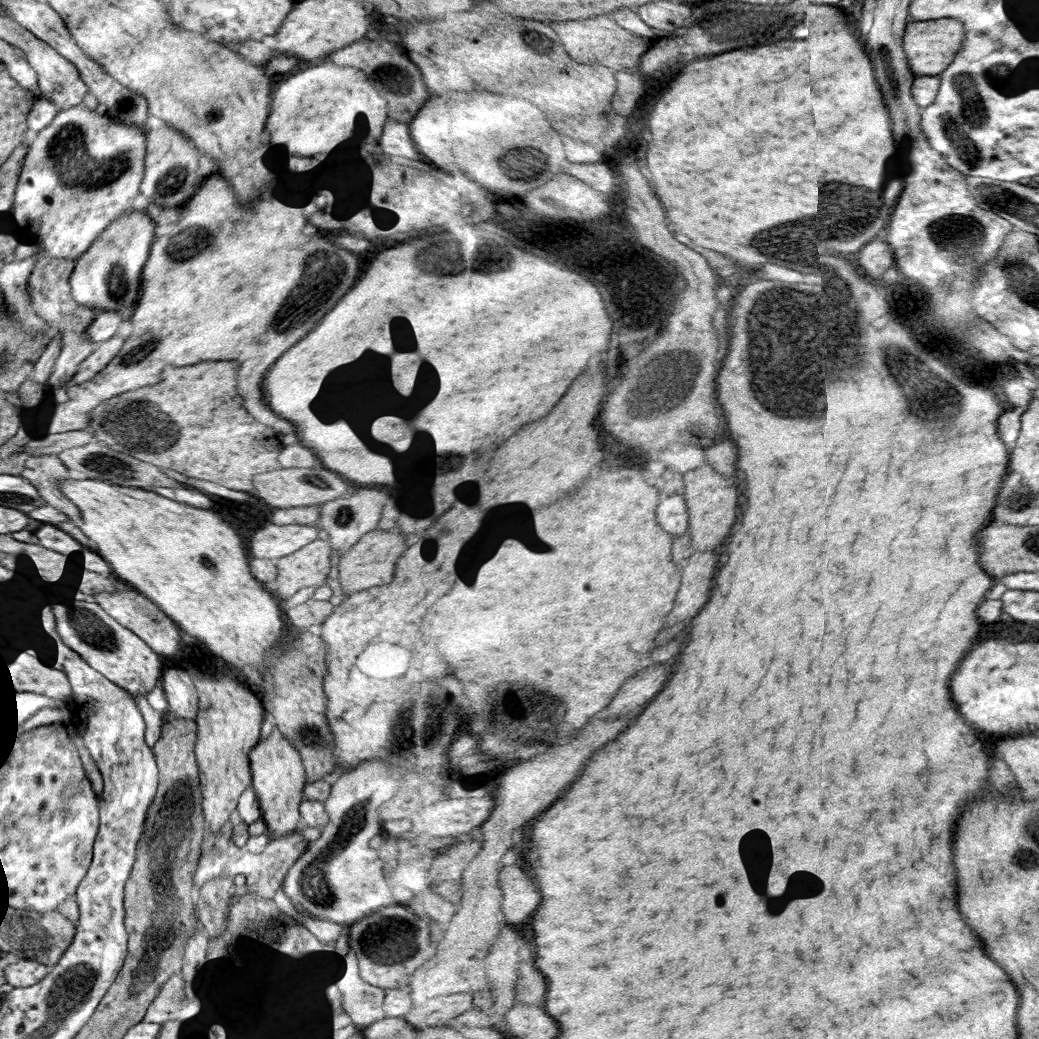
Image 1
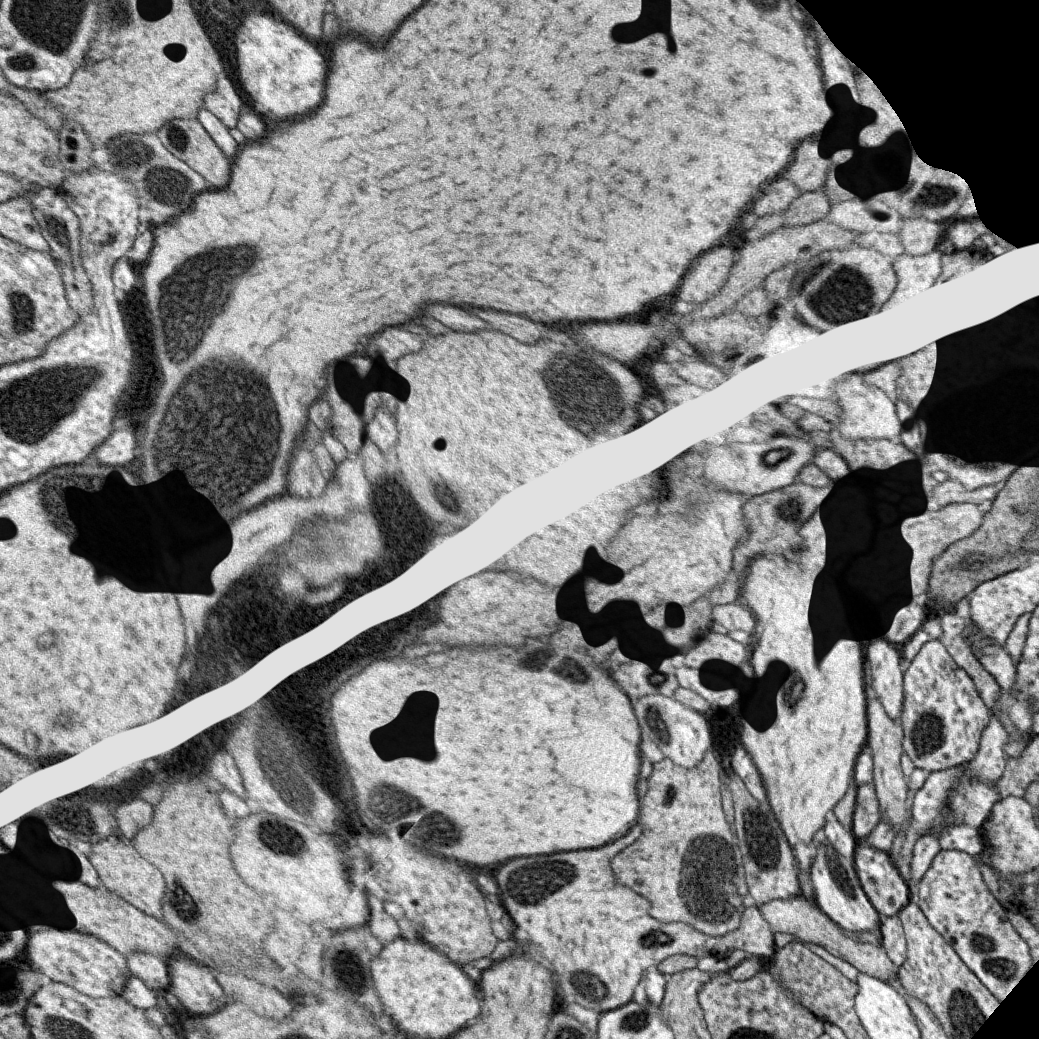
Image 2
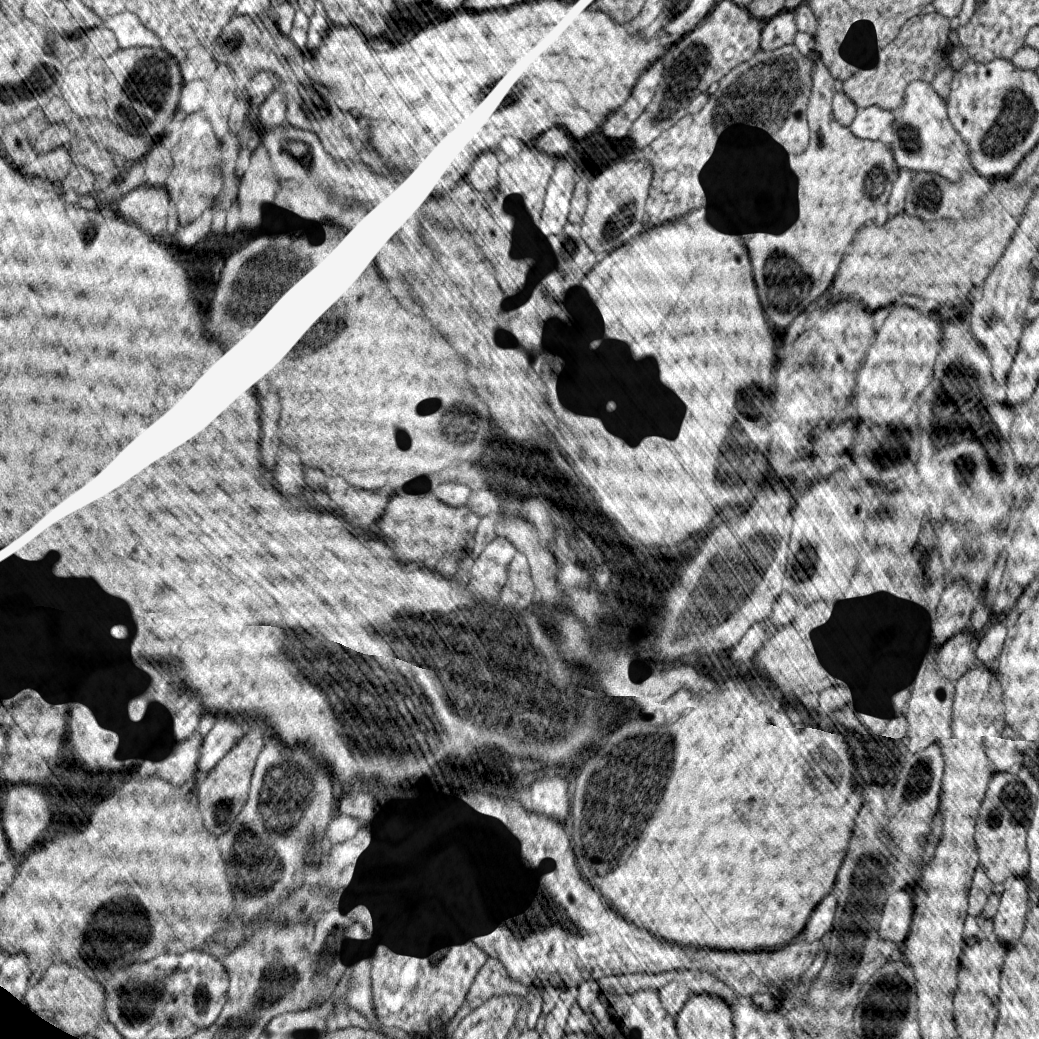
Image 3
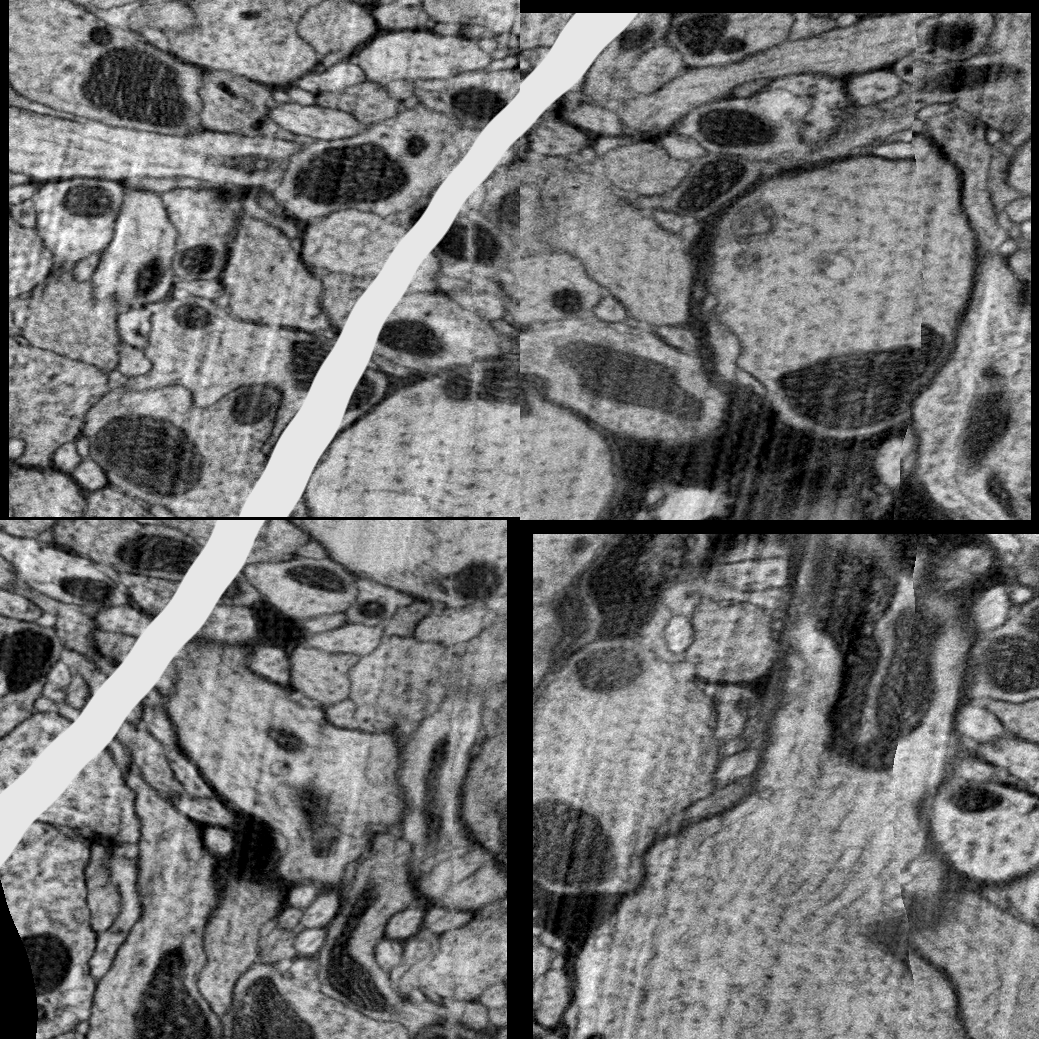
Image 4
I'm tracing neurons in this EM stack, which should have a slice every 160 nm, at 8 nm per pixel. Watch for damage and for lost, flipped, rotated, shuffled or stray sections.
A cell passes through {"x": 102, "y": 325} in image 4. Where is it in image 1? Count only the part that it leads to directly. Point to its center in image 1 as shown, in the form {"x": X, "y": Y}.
{"x": 48, "y": 283}

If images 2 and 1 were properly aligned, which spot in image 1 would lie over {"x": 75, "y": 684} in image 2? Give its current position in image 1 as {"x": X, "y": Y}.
{"x": 721, "y": 137}

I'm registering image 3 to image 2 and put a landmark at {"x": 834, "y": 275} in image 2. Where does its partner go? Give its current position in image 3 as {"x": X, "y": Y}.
{"x": 135, "y": 97}

